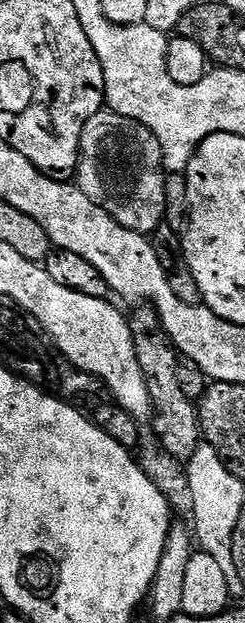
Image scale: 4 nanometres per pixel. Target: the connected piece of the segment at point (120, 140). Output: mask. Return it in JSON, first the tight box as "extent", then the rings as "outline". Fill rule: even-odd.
{"extent":[76,109,167,237],"outline":[[[103,109],[84,125],[76,186],[124,229],[150,237],[166,217],[167,172],[162,166],[160,141],[144,125],[120,113]]]}

